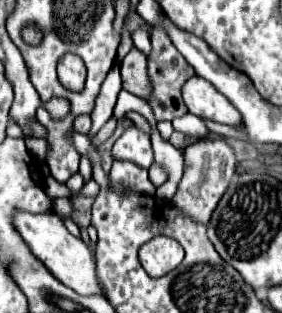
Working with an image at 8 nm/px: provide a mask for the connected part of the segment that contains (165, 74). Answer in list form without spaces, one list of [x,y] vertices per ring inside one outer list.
[[[160,25],[152,27],[150,43],[152,43],[152,51],[148,55],[148,77],[152,83],[152,93],[148,95],[146,101],[152,107],[156,121],[172,121],[172,119],[188,113],[188,109],[182,101],[182,85],[196,73],[194,73],[192,65],[188,65],[188,61],[178,53],[178,49],[172,45],[168,33],[164,33],[164,29],[160,29]]]

